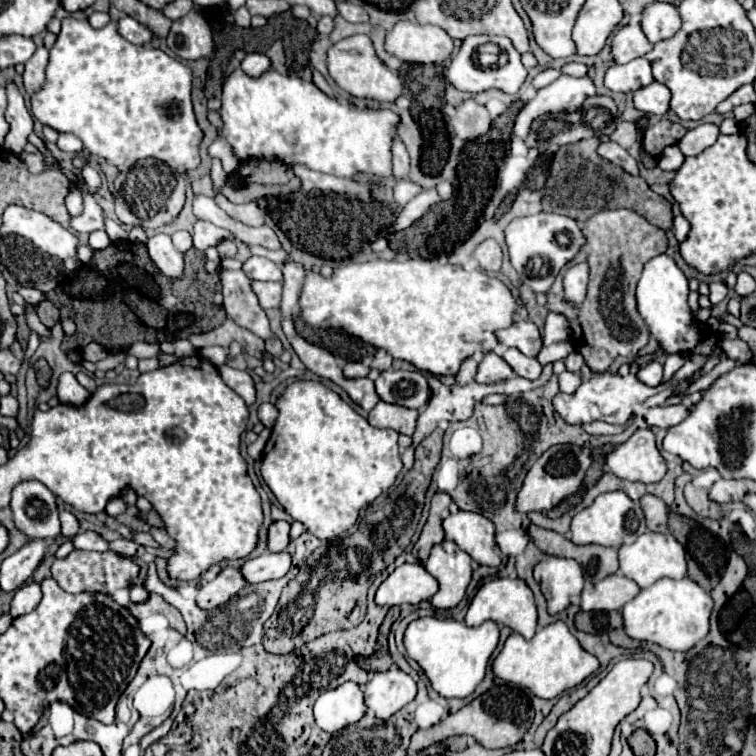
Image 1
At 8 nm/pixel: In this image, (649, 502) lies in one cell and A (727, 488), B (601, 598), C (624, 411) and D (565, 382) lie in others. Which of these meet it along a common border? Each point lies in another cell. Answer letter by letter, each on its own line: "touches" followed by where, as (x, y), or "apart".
A: apart
B: apart
C: apart
D: apart

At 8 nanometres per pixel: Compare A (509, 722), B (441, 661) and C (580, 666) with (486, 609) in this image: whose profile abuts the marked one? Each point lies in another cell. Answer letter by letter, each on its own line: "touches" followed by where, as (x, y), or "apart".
A: apart
B: touches (482, 623)
C: touches (524, 637)

